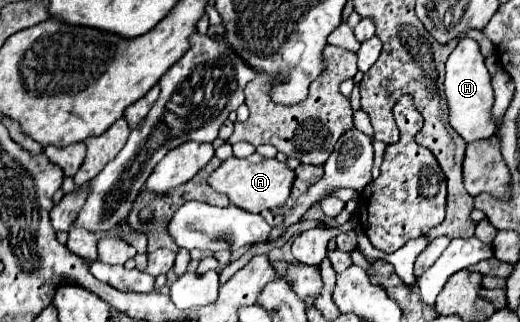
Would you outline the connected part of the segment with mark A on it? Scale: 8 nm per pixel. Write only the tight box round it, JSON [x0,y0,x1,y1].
[209,153,293,213]

